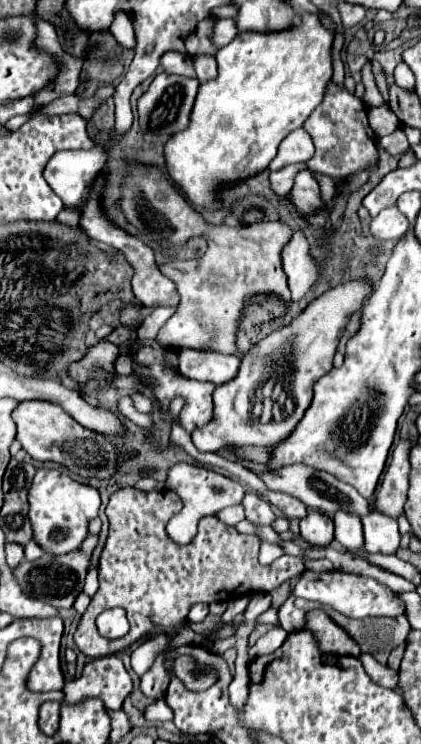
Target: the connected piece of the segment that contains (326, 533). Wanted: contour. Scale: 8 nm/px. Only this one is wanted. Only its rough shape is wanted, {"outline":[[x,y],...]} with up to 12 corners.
{"outline":[[310,510],[300,534],[310,546],[334,540],[332,518]]}

